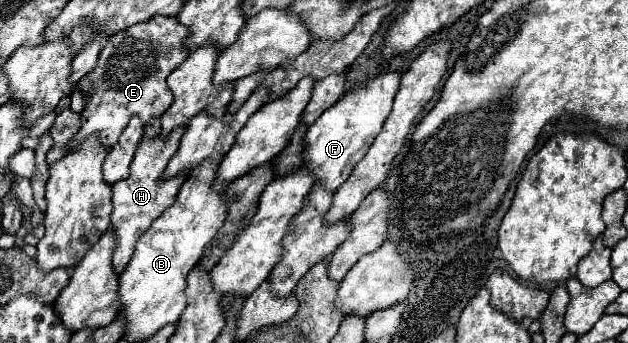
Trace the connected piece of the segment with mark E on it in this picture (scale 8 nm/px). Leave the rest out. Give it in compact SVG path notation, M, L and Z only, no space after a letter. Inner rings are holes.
M154 16L148 22L134 24L108 38L98 56L98 64L78 84L78 90L86 98L86 108L80 114L80 130L66 148L74 150L92 134L96 134L106 148L112 148L132 116L138 116L144 126L154 118L160 118L172 104L172 92L166 86L166 78L188 56L188 50L184 48L186 36L188 28L176 18Z

